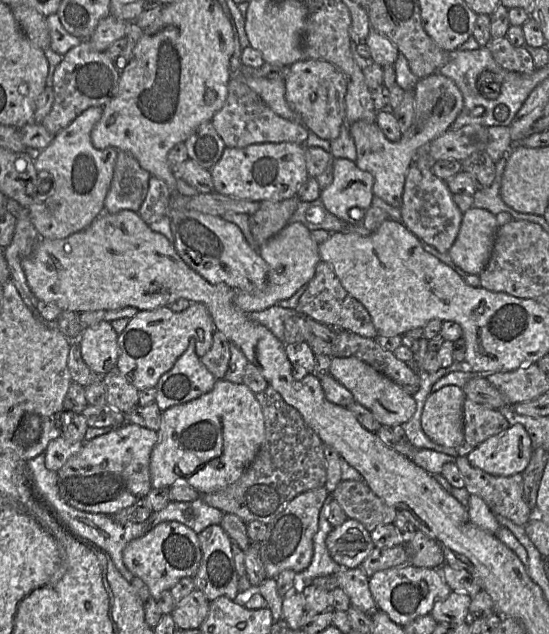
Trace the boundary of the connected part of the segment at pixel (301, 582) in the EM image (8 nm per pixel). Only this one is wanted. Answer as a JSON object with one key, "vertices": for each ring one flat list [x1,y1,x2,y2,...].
{"vertices":[[329,496,321,508,319,514,318,531,313,538,313,557,310,565,303,571,296,573,295,583,301,588,311,584,312,580,319,576,336,574,342,567,330,556,326,547,326,537,334,528,328,522,332,497]]}

